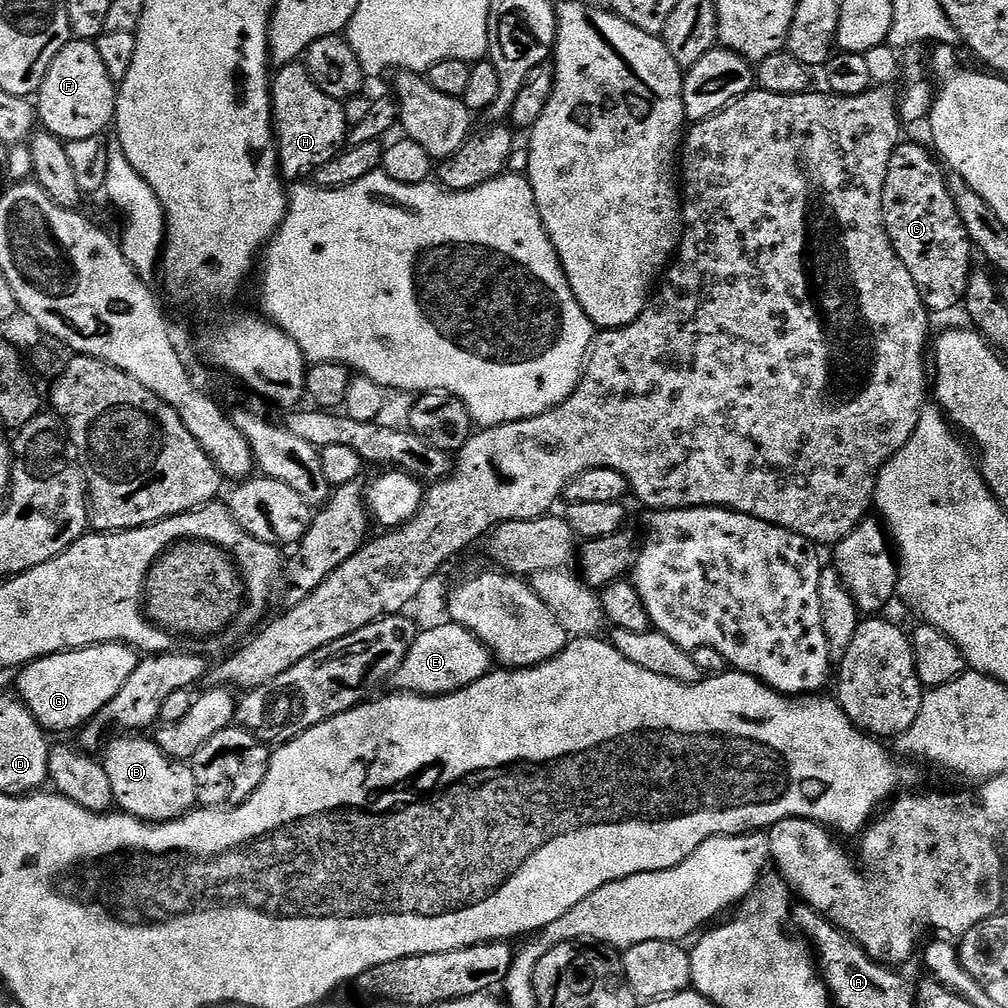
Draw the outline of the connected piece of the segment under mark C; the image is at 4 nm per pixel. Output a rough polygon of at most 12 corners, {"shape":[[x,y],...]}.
{"shape":[[901,142],[880,219],[925,305],[957,299],[974,249],[941,165]]}

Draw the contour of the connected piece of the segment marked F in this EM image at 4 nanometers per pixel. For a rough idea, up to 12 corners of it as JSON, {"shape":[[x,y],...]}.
{"shape":[[95,43],[58,50],[34,97],[43,131],[94,138],[115,121],[117,81]]}

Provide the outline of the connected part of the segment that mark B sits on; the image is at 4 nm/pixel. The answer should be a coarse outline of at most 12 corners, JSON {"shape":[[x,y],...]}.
{"shape":[[144,734],[102,763],[112,803],[159,822],[197,803],[194,774]]}

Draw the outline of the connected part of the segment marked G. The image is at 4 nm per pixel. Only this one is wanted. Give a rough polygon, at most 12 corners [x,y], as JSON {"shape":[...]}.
{"shape":[[137,649],[40,656],[17,693],[49,733],[87,725],[114,698]]}

